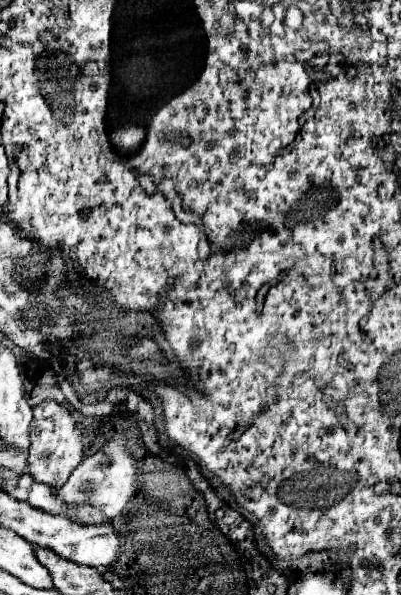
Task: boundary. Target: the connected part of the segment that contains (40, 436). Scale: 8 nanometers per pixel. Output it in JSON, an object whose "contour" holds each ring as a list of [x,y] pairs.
{"contour":[[[52,399],[34,407],[34,421],[30,425],[30,473],[40,483],[48,483],[52,489],[60,489],[76,465],[84,459],[84,433],[68,409]]]}

